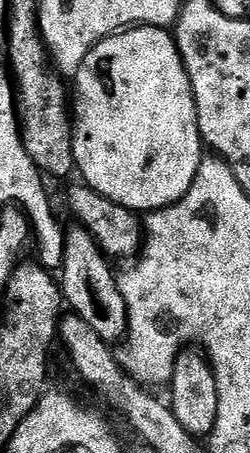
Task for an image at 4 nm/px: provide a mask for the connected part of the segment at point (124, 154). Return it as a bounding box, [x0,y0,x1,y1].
[72,24,204,214]

